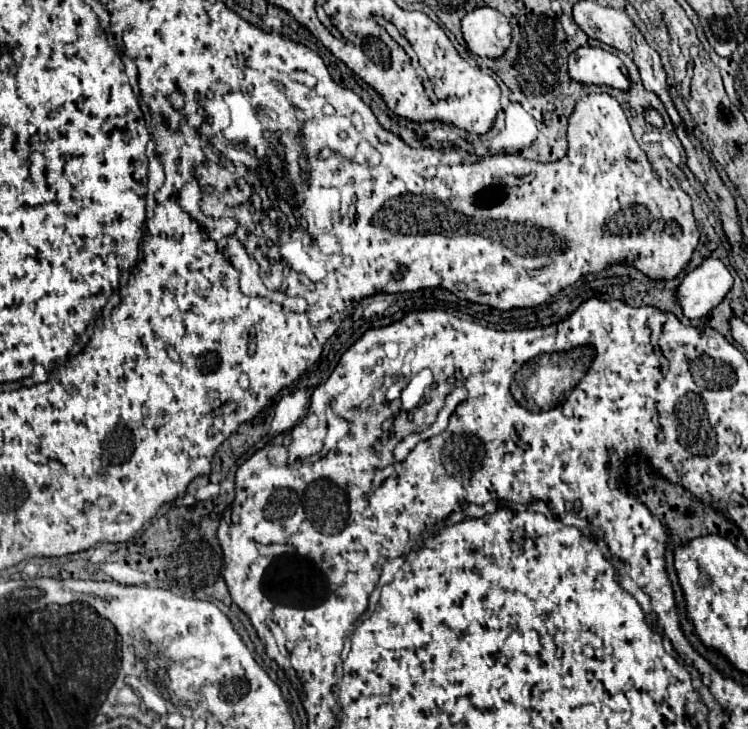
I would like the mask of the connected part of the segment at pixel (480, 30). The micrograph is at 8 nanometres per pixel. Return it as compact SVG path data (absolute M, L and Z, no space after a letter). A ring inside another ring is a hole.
M480 7L462 21L462 33L468 49L478 57L502 57L510 47L510 21L492 7Z

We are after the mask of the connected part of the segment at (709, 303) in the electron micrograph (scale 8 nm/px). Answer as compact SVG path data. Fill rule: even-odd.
M704 259L680 283L676 295L688 319L702 319L718 307L732 289L732 275L720 259Z

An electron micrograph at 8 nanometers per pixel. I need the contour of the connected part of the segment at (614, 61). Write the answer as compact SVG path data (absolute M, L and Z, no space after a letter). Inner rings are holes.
M580 47L568 59L568 73L578 83L608 85L628 91L630 79L624 63L610 51L600 47Z

